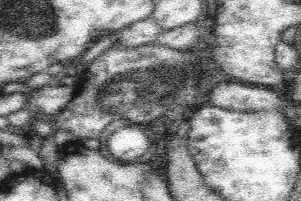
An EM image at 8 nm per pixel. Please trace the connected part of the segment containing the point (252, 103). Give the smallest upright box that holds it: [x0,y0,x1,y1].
[209,83,285,112]

